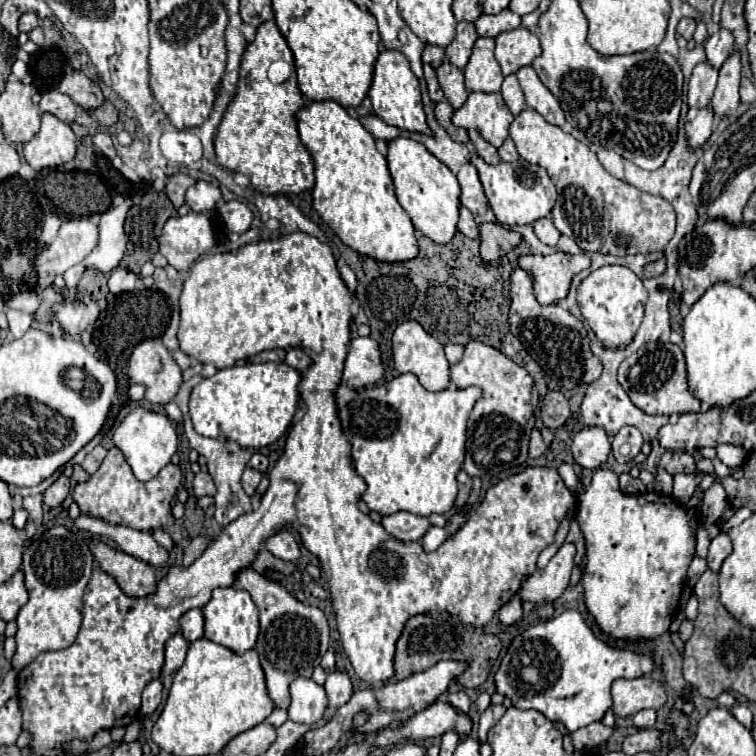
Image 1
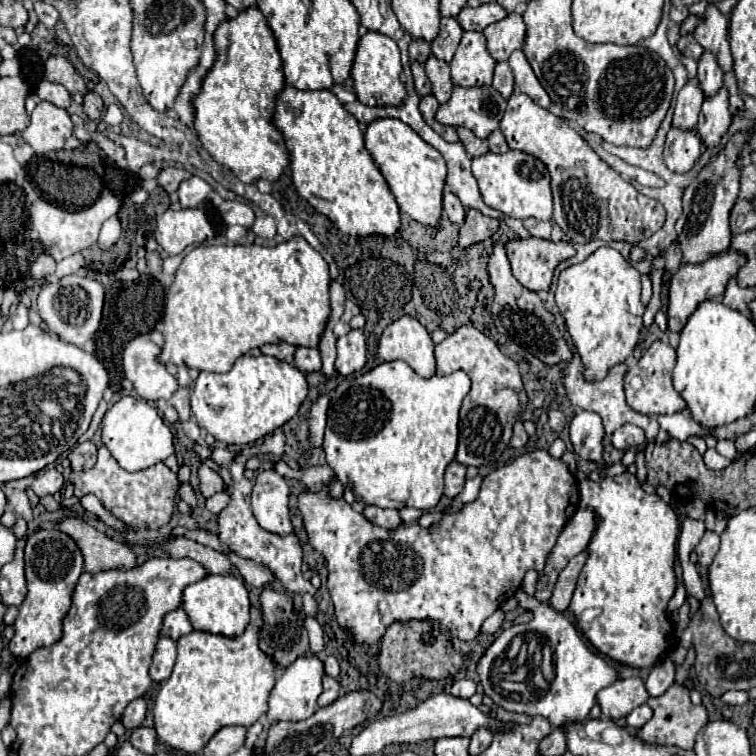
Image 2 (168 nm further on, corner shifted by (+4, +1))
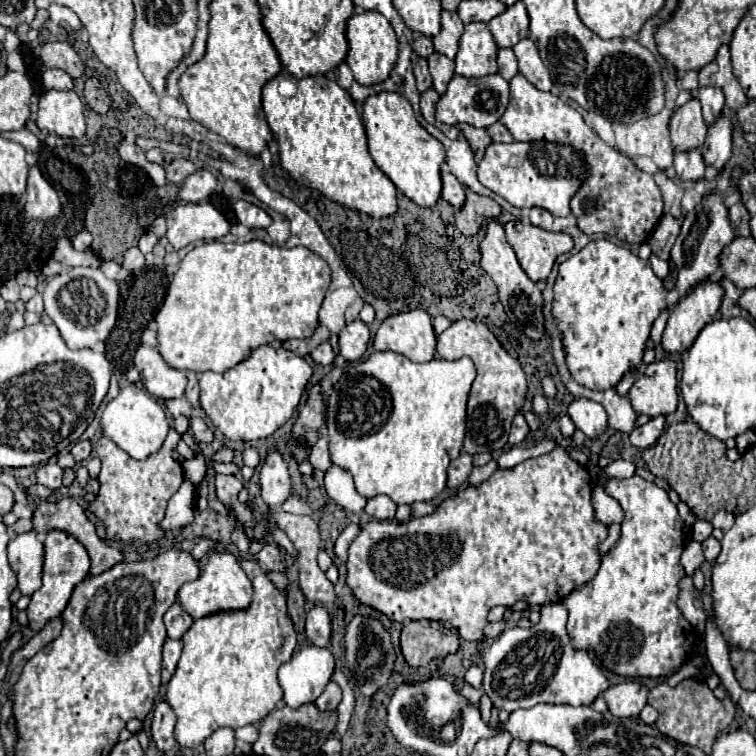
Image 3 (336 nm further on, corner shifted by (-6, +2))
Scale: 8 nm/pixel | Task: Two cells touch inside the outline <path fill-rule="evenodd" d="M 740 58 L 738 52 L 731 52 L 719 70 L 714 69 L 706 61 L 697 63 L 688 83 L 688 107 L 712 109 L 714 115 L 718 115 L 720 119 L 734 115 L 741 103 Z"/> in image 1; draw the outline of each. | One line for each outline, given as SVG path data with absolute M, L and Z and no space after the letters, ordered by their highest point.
M733 51L719 69L719 77L715 87L709 109L720 119L730 117L736 113L741 103L739 85L741 85L741 55Z
M706 61L697 63L688 83L688 107L709 108L718 77L719 70L714 69Z

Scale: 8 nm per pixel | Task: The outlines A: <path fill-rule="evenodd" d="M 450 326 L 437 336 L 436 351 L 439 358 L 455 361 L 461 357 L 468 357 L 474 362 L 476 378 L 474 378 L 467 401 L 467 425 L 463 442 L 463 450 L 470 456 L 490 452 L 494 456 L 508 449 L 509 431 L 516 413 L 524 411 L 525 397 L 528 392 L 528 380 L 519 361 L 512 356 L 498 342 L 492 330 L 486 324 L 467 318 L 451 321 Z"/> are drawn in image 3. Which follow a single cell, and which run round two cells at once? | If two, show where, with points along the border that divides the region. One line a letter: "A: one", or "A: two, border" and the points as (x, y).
A: one

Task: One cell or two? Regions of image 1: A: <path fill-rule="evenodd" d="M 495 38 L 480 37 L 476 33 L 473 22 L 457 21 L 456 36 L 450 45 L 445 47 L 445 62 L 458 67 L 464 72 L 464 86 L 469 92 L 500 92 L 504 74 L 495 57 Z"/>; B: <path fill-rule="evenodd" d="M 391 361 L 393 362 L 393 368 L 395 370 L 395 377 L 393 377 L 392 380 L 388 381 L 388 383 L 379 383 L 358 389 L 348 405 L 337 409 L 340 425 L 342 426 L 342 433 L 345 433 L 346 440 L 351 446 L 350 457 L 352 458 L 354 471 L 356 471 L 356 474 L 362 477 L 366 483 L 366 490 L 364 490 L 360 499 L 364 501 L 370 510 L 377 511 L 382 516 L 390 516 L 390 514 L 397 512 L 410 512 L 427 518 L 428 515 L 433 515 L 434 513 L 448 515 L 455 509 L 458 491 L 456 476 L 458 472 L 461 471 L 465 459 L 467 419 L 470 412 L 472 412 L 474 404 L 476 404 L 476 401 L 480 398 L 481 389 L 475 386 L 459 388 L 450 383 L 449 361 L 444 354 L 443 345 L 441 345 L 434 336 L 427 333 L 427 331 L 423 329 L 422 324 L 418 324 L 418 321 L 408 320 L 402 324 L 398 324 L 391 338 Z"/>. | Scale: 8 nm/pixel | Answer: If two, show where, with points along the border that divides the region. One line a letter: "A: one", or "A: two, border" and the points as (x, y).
A: two, border (479, 36), (473, 43), (469, 59), (463, 70)
B: two, border (395, 373), (411, 372), (427, 390), (442, 390), (451, 385)

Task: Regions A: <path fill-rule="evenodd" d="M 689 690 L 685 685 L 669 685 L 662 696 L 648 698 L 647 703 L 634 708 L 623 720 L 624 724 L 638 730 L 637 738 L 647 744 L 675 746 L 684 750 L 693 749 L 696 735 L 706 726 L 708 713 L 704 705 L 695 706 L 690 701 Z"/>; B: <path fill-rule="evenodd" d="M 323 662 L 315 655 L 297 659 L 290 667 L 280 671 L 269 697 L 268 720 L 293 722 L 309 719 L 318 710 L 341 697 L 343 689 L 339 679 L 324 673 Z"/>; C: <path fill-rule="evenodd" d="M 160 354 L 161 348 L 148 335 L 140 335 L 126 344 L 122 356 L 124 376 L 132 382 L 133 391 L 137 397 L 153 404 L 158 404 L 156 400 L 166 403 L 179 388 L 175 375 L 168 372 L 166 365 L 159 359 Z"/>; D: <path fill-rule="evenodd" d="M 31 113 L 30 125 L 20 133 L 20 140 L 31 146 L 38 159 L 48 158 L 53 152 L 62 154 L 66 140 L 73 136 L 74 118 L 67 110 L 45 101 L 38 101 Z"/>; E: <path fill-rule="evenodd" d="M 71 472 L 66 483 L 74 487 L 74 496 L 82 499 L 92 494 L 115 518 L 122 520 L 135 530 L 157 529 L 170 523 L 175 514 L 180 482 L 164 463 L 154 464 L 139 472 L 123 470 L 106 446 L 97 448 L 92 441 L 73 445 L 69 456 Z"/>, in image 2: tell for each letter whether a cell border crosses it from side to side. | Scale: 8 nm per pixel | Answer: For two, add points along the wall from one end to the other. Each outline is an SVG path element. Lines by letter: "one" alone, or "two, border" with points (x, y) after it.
A: two, border (647, 703), (652, 714), (637, 729)
B: two, border (324, 673), (322, 675), (322, 690), (316, 701), (319, 706)
C: one
D: one
E: two, border (99, 448), (95, 463), (91, 467), (72, 471)

